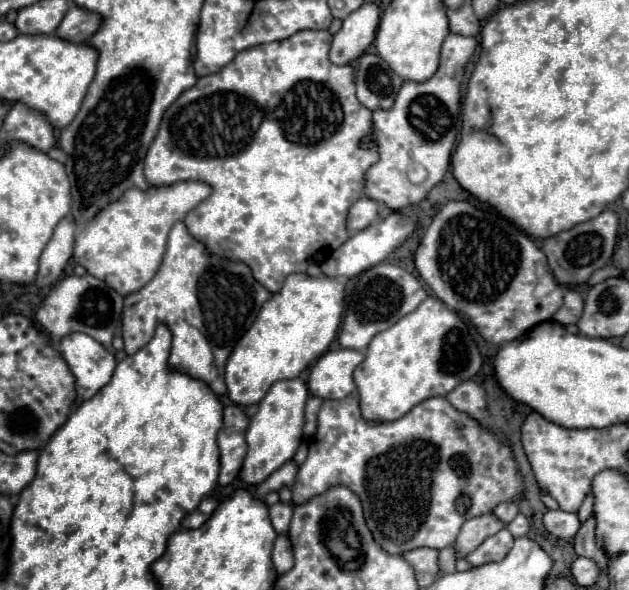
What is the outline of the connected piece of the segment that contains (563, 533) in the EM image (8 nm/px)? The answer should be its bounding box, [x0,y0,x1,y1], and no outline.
[544,511,580,539]

